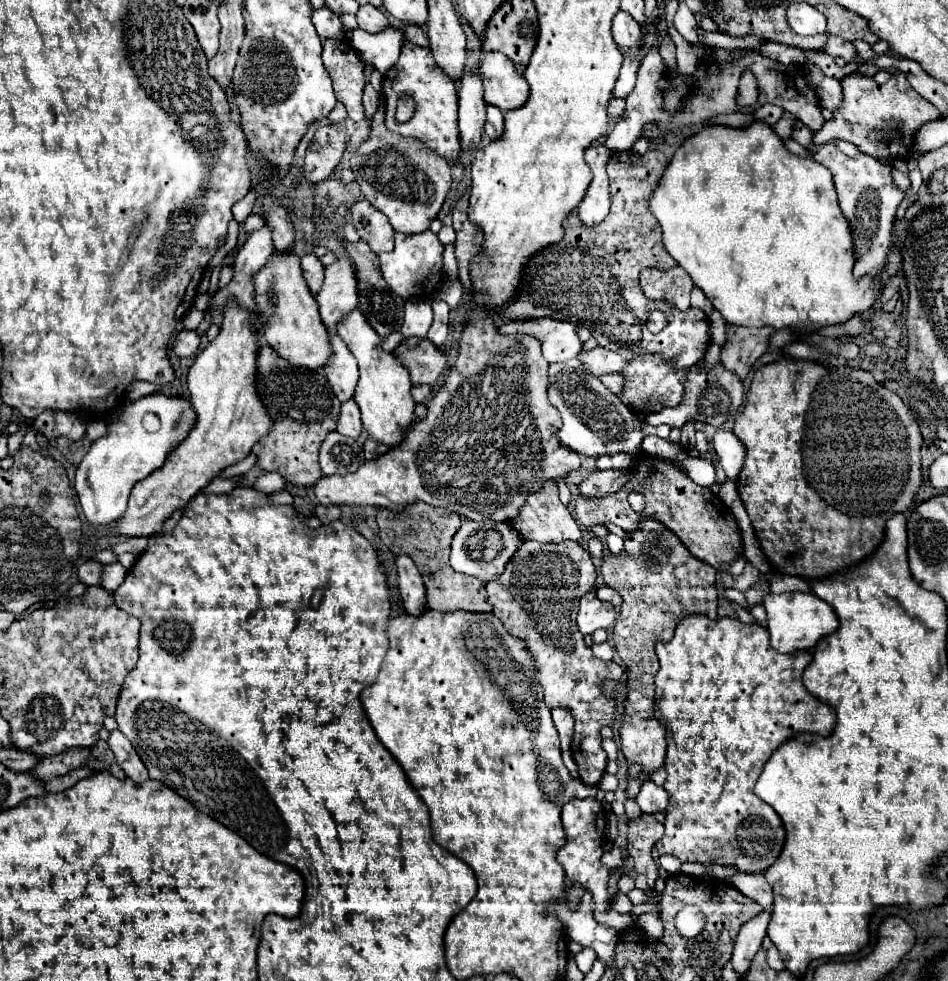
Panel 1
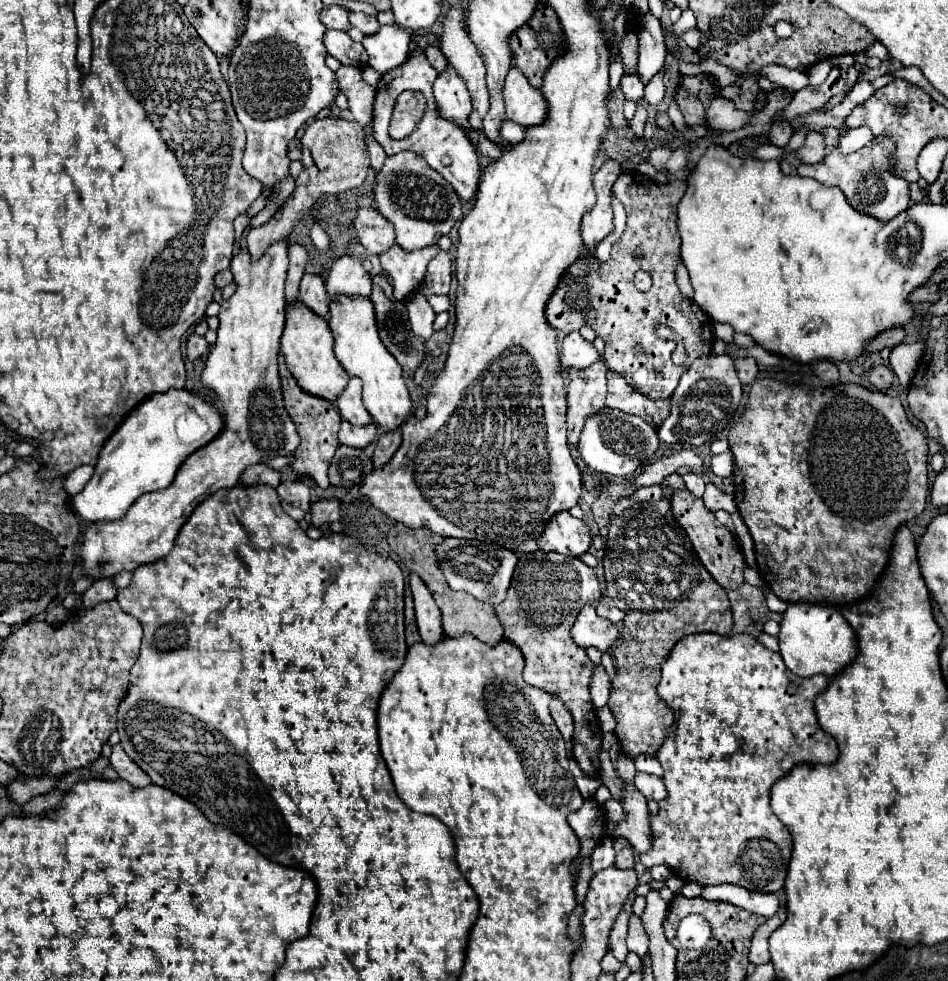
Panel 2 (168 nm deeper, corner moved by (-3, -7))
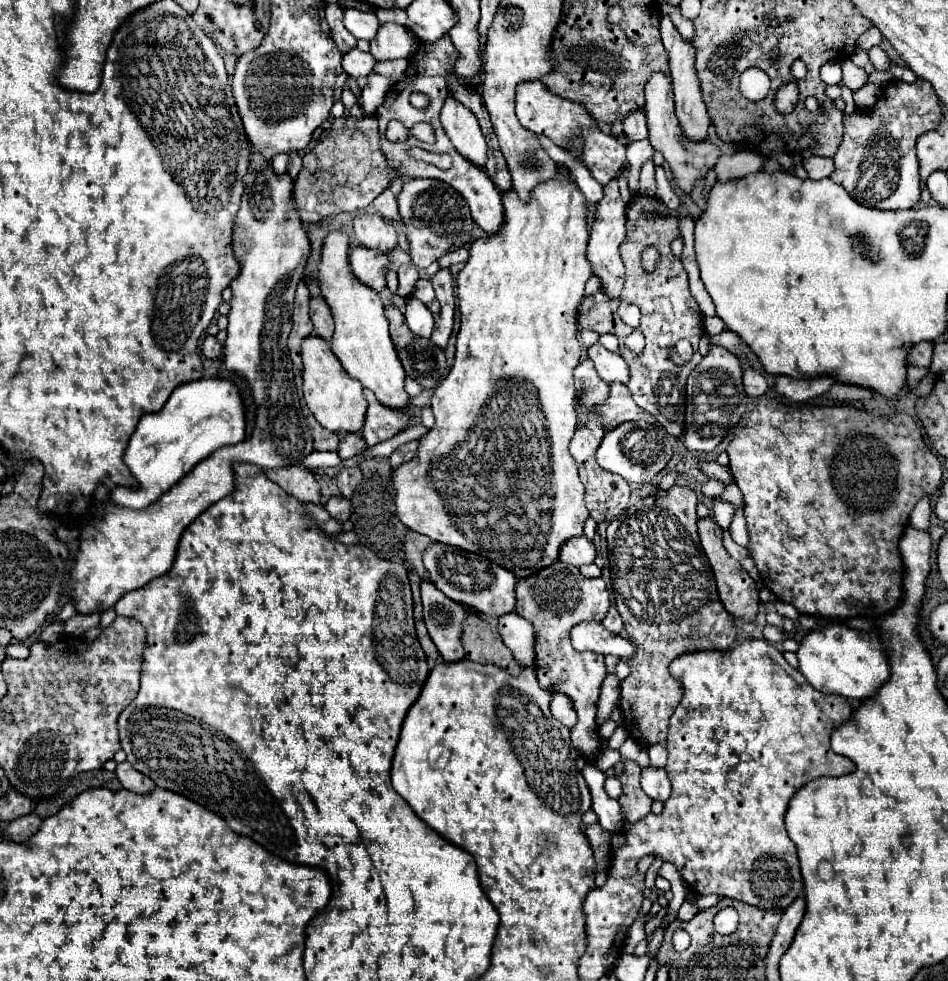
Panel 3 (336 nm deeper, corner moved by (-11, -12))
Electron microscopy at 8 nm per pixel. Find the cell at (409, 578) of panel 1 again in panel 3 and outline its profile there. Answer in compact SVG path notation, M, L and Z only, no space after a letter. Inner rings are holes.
M429 580L421 582L421 600L425 626L443 660L457 662L459 658L465 658L461 646L461 624L465 606L447 598Z

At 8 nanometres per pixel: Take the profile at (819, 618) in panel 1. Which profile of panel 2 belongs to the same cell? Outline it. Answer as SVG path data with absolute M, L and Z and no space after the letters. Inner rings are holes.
M789 603L781 621L779 645L785 665L799 677L835 677L839 669L851 665L855 653L859 651L855 649L855 631L847 625L847 619L839 613L839 609L815 603Z

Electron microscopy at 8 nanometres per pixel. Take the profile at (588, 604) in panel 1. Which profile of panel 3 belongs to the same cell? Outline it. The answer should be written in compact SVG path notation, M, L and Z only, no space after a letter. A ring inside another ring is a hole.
M579 622L571 630L571 642L575 650L591 650L597 654L613 654L617 658L631 658L635 654L635 646L619 636L605 630L601 622Z

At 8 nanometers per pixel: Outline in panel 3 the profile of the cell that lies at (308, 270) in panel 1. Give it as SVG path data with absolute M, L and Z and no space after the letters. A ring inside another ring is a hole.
M323 296L311 298L309 306L311 306L311 320L313 320L313 326L315 326L315 334L325 338L325 340L331 340L333 316L331 316L331 310L329 310L325 298Z

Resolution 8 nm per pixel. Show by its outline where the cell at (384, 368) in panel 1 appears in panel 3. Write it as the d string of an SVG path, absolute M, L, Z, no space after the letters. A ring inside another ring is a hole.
M331 232L323 242L323 258L319 266L321 294L327 300L335 320L331 350L343 364L345 372L351 378L359 380L365 388L369 388L383 406L403 412L409 406L409 394L405 392L405 370L389 338L389 322L383 312L383 300L375 290L359 284L359 280L351 274L351 268L347 266L347 256L347 234Z

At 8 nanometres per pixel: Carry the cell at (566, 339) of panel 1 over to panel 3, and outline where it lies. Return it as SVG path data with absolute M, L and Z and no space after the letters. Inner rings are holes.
M597 342L597 344L593 344L593 346L587 348L587 358L595 364L597 374L599 374L605 382L609 382L609 384L613 384L613 382L623 382L623 384L627 384L627 380L629 380L629 370L627 370L627 364L623 362L623 358L621 358L619 354L613 354L613 352L605 350L605 348Z

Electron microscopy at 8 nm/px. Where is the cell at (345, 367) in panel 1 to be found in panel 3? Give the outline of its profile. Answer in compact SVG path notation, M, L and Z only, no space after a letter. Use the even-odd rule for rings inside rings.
M367 388L363 390L363 394L367 400L367 414L365 414L365 424L361 428L361 434L369 448L383 440L393 438L397 432L401 432L409 424L409 412L399 414L397 410L381 406L375 394Z

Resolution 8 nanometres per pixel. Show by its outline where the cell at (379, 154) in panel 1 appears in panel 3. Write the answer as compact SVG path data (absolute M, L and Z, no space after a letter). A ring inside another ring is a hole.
M431 178L405 180L397 196L397 204L409 240L409 254L417 268L427 268L443 254L459 246L465 246L471 240L471 230L475 222L469 214L469 206L457 190L453 190L449 184L441 180Z

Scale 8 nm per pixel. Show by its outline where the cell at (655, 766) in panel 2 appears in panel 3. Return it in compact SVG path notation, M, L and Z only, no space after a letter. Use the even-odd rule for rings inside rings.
M653 746L653 748L649 748L649 766L663 768L665 762L667 762L667 750L665 750L665 746Z

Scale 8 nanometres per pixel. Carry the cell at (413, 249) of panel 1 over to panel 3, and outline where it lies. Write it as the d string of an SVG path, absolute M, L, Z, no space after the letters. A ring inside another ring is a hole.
M401 264L399 270L397 270L397 276L399 276L397 294L403 296L403 298L409 298L409 296L411 296L411 290L415 288L415 282L419 280L419 270L417 270L415 266Z

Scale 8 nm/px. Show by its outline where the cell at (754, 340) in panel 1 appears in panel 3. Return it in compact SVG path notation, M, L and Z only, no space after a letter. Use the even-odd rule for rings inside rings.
M745 370L743 372L743 384L745 384L745 392L747 396L761 396L767 392L767 380L761 372L757 370Z

